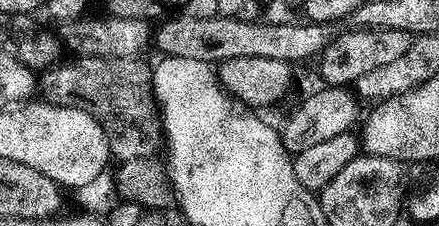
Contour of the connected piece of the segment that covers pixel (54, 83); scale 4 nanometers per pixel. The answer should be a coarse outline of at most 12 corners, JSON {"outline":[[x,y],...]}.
{"outline":[[78,57],[39,77],[49,105],[87,111],[118,162],[163,145],[151,69]]}

